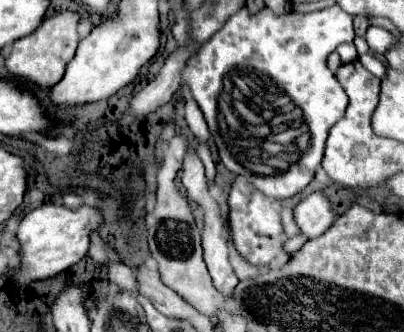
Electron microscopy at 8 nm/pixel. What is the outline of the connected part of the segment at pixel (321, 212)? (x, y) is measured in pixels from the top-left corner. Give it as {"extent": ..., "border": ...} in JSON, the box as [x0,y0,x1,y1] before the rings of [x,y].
{"extent":[294,192,334,238],"border":[[[312,192],[294,208],[294,220],[308,238],[324,234],[332,226],[334,218],[332,202],[322,192]]]}

